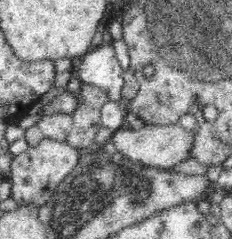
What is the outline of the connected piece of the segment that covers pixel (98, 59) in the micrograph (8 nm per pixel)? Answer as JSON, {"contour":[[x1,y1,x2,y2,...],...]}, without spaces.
{"contour":[[103,44,93,48,80,57,79,78,83,84,92,85,102,90,106,100,131,108,131,102,124,96,124,79,122,67,114,56,113,47]]}

